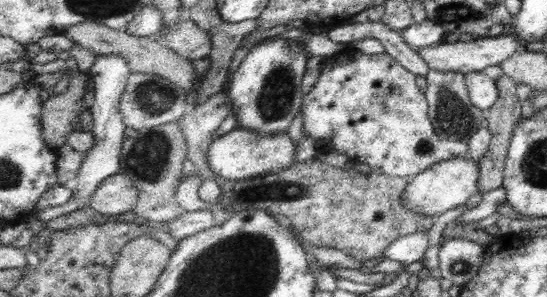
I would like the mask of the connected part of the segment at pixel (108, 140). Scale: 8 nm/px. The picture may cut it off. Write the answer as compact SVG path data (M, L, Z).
M107 55L107 56L96 56L92 68L87 71L87 75L90 76L94 82L95 94L94 102L92 102L91 113L93 117L93 129L92 134L95 138L94 146L85 152L84 160L78 176L74 180L72 188L72 194L69 200L60 206L60 208L48 208L43 206L38 212L37 218L40 218L43 223L52 220L60 214L66 214L74 212L76 210L82 210L90 205L90 198L92 194L96 192L98 184L116 174L120 170L120 148L122 148L122 142L124 142L124 130L126 125L119 114L119 104L124 92L127 80L132 74L129 70L128 63L125 62L121 55Z

